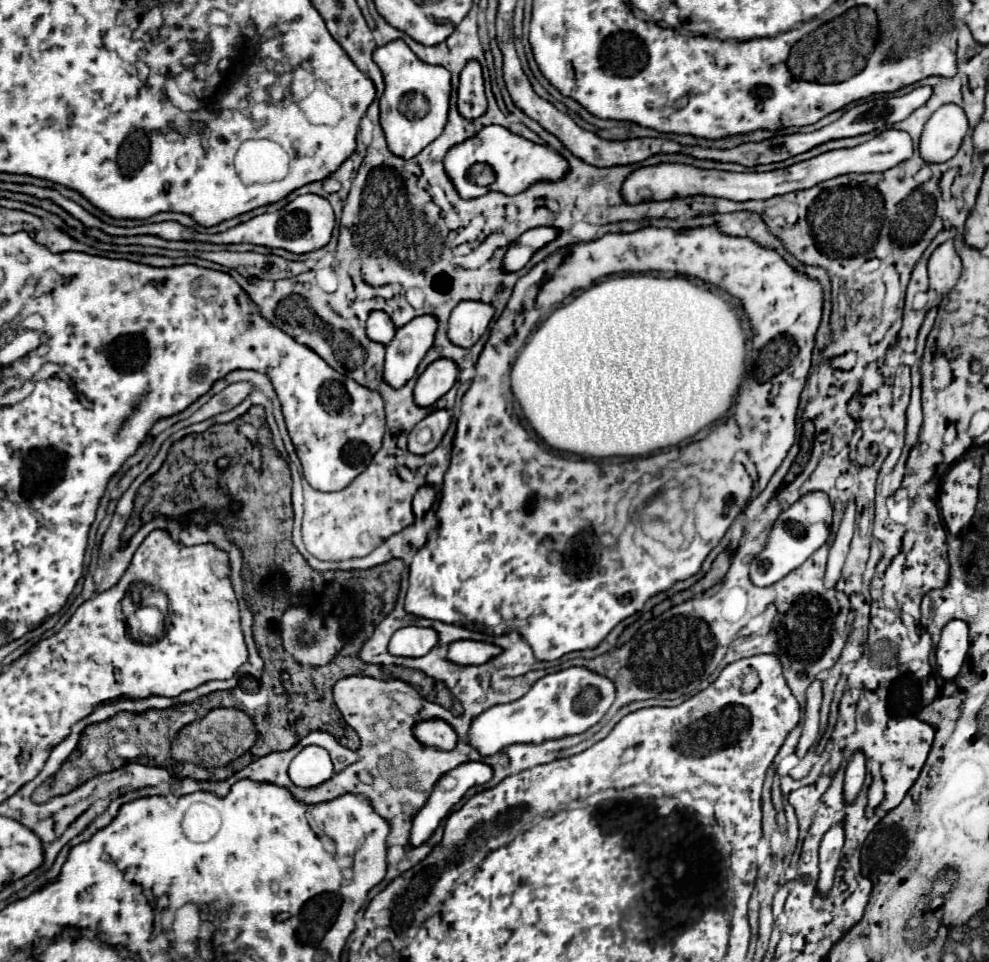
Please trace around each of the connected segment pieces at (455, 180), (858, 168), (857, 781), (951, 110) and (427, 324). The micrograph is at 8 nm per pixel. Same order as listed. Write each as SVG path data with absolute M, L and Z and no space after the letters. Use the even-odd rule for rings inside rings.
M487 125L483 127L477 135L465 139L463 143L451 147L445 155L445 173L449 177L449 181L453 183L455 191L459 193L461 199L475 199L485 195L487 191L499 191L505 195L517 195L523 189L527 189L529 185L533 185L535 181L547 179L547 181L559 181L559 177L563 177L563 173L567 173L567 161L551 147L547 145L537 145L531 143L515 133L511 133L509 129L501 127L501 125ZM473 163L487 163L493 167L495 171L495 183L489 187L477 187L473 183L467 181L467 169Z
M887 129L879 133L877 137L873 137L871 141L865 141L857 147L827 151L809 161L795 163L791 167L767 171L767 173L731 173L731 171L717 171L717 169L699 169L699 167L683 165L683 163L661 163L653 167L639 167L623 181L621 197L625 199L625 203L631 203L631 205L643 203L643 201L665 201L665 199L693 197L693 195L711 195L711 197L723 197L731 201L771 199L775 195L809 189L813 185L819 185L827 179L833 179L845 173L887 171L899 165L901 161L909 159L911 155L913 155L913 141L909 133L899 131L899 129Z
M855 753L845 769L845 787L843 787L845 803L853 803L857 799L863 787L863 779L865 779L865 757L863 753Z
M949 105L945 113L933 113L921 135L921 157L927 163L949 161L957 153L967 127L969 123L965 121L965 115L957 105Z
M431 315L415 317L399 327L385 353L385 383L393 389L403 387L415 377L417 365L433 345L437 321Z

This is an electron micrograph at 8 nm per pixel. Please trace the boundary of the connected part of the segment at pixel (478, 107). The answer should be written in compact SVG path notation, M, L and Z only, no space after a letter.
M477 61L467 63L460 74L458 87L459 113L467 119L475 119L485 113L487 99L483 89L481 65Z

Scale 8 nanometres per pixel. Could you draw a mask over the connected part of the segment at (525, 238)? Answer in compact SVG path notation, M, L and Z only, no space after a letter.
M535 227L525 231L505 253L503 257L503 265L501 269L507 273L519 271L527 265L527 261L531 259L531 255L541 249L543 245L547 245L549 241L555 239L555 229L551 227Z

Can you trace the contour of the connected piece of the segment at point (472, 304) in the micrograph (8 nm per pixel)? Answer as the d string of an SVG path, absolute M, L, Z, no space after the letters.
M461 301L451 311L447 337L453 345L473 347L479 341L479 337L487 331L493 313L493 307L483 305L481 301Z

